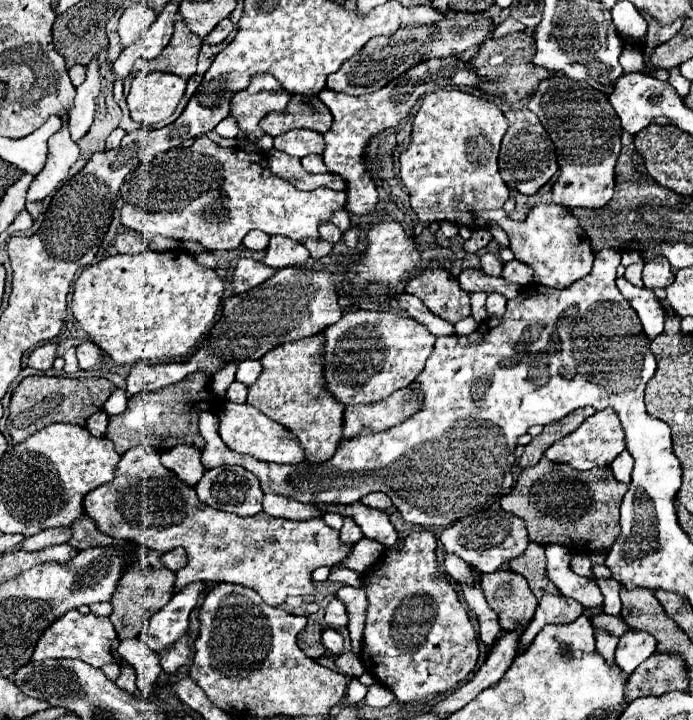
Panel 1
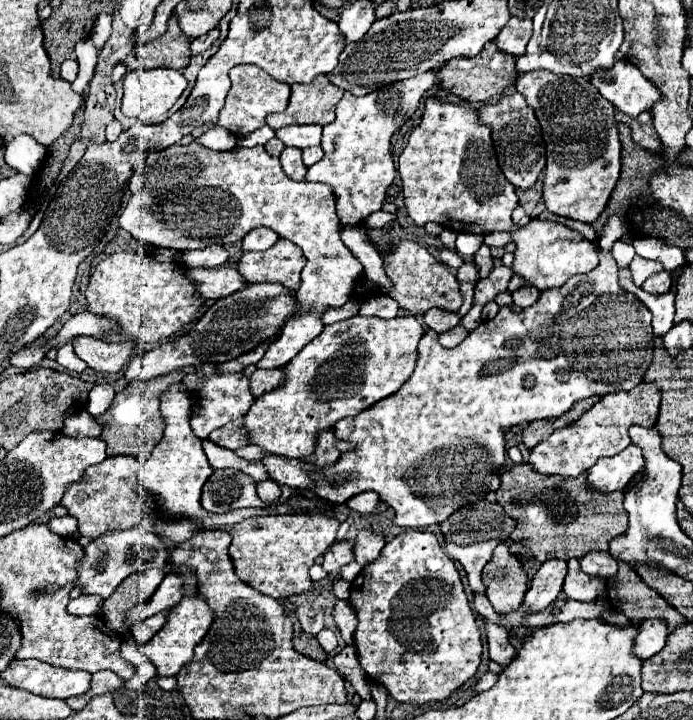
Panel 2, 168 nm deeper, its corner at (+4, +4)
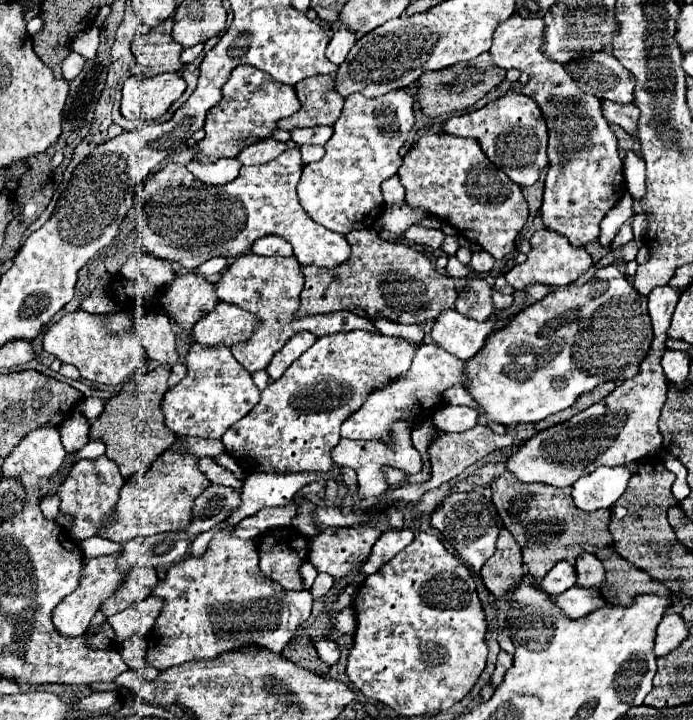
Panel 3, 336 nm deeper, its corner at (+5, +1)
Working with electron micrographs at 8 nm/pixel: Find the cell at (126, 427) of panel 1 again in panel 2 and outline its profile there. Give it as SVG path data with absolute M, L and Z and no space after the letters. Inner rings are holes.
M173 370L167 376L161 376L157 380L133 380L127 384L127 388L119 394L115 394L113 404L107 412L97 416L95 420L101 424L101 440L107 442L107 456L135 456L137 460L145 462L151 454L151 450L159 444L163 436L165 422L159 412L159 396L165 392L165 386L171 386L175 382L183 380L181 370Z

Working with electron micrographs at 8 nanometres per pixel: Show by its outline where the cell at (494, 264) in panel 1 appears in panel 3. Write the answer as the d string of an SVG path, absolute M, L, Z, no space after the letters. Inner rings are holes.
M476 251L472 253L472 261L470 261L470 269L474 273L488 273L494 265L494 257L488 255L488 251Z

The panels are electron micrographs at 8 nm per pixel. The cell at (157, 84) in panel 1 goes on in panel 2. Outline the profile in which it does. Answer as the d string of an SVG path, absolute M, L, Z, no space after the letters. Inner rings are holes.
M133 70L123 78L123 104L121 110L125 116L135 116L143 122L169 112L169 108L179 100L187 80L179 70Z

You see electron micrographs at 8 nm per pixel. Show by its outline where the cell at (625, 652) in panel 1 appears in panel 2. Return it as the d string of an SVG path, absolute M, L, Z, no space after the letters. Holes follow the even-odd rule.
M659 618L645 620L639 624L639 634L637 634L633 652L637 652L637 656L647 660L649 656L657 654L665 646L667 636L669 636L669 630L665 620L659 620Z

